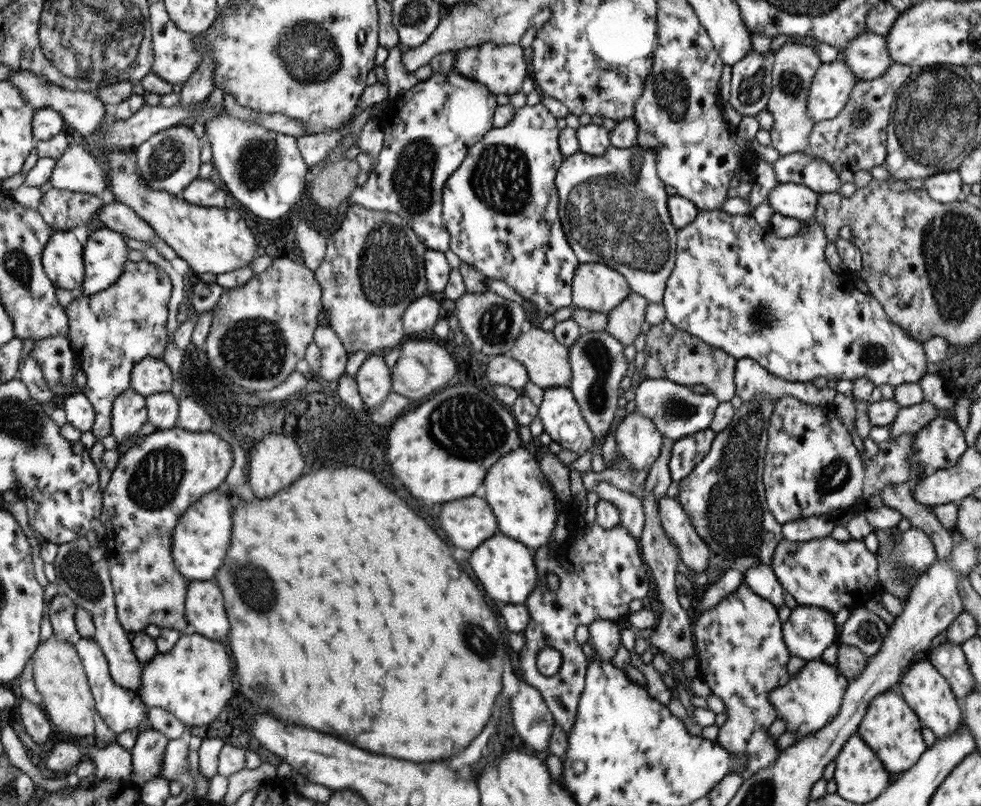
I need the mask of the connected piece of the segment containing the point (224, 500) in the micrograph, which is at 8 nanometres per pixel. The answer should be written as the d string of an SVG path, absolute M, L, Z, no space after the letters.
M221 489L213 490L192 502L181 514L172 530L172 559L177 572L191 581L213 581L224 559L232 527L232 497Z

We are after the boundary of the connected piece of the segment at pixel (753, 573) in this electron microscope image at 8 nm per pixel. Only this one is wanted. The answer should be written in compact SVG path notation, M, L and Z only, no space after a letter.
M754 564L743 571L743 576L743 584L755 595L775 608L783 606L783 588L767 564Z

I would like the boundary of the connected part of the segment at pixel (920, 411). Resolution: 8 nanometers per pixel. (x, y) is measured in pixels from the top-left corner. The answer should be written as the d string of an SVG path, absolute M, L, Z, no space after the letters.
M921 401L908 407L899 407L895 418L890 422L888 438L900 434L916 433L923 428L933 417L937 417L935 406L928 402Z

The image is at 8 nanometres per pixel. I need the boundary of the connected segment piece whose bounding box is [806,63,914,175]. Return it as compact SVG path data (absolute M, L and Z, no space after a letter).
M891 63L885 69L883 75L871 80L857 79L849 91L849 100L845 102L845 108L841 108L841 112L837 114L837 117L814 123L808 138L807 155L824 160L837 175L845 170L851 171L851 173L869 171L873 166L883 164L886 155L886 127L889 122L891 104L893 104L897 90L901 88L902 84L905 84L905 81L913 73L914 69L910 66Z

